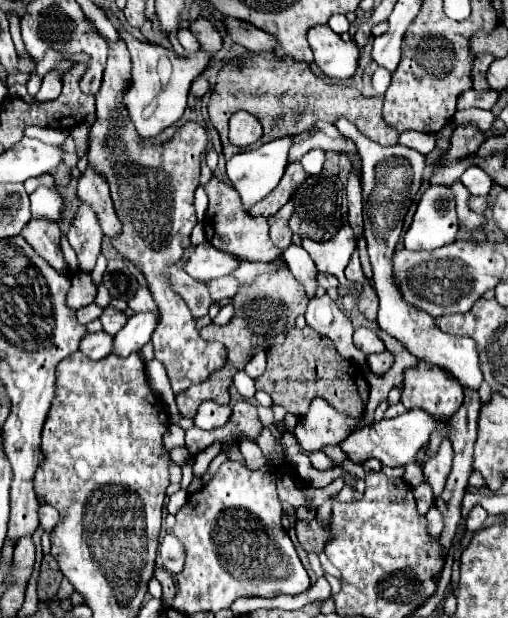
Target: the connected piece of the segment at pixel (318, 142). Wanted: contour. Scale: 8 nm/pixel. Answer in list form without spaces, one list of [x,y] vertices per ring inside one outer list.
[[[324,124],[320,128],[312,128],[312,130],[306,130],[306,132],[298,134],[298,138],[294,140],[294,148],[290,150],[290,162],[300,160],[312,148],[332,150],[332,152],[338,152],[338,154],[346,152],[352,160],[352,168],[360,170],[360,158],[358,158],[354,142],[344,140],[344,136],[332,124]]]

